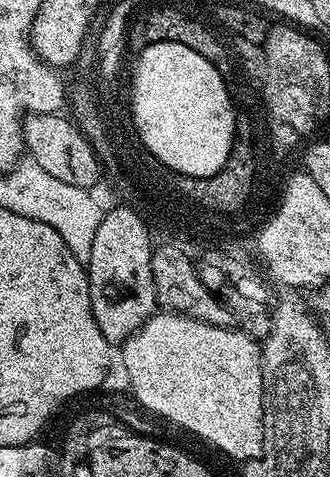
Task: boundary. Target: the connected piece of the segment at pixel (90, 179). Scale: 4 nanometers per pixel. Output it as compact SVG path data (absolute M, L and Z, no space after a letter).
M29 114L22 124L23 144L29 158L47 171L48 175L73 186L93 188L102 168L87 138L76 123L61 114Z

